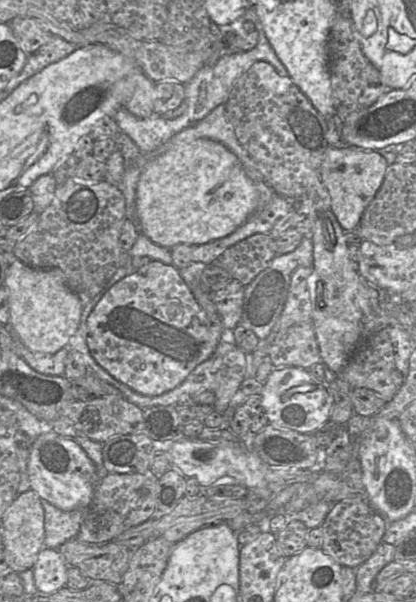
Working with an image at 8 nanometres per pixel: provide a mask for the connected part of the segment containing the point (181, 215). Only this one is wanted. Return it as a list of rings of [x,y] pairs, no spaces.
[[[206,138],[176,145],[144,166],[136,187],[135,220],[139,232],[167,249],[178,244],[201,245],[226,237],[240,227],[261,205],[258,185],[246,174],[240,160],[223,144]]]

